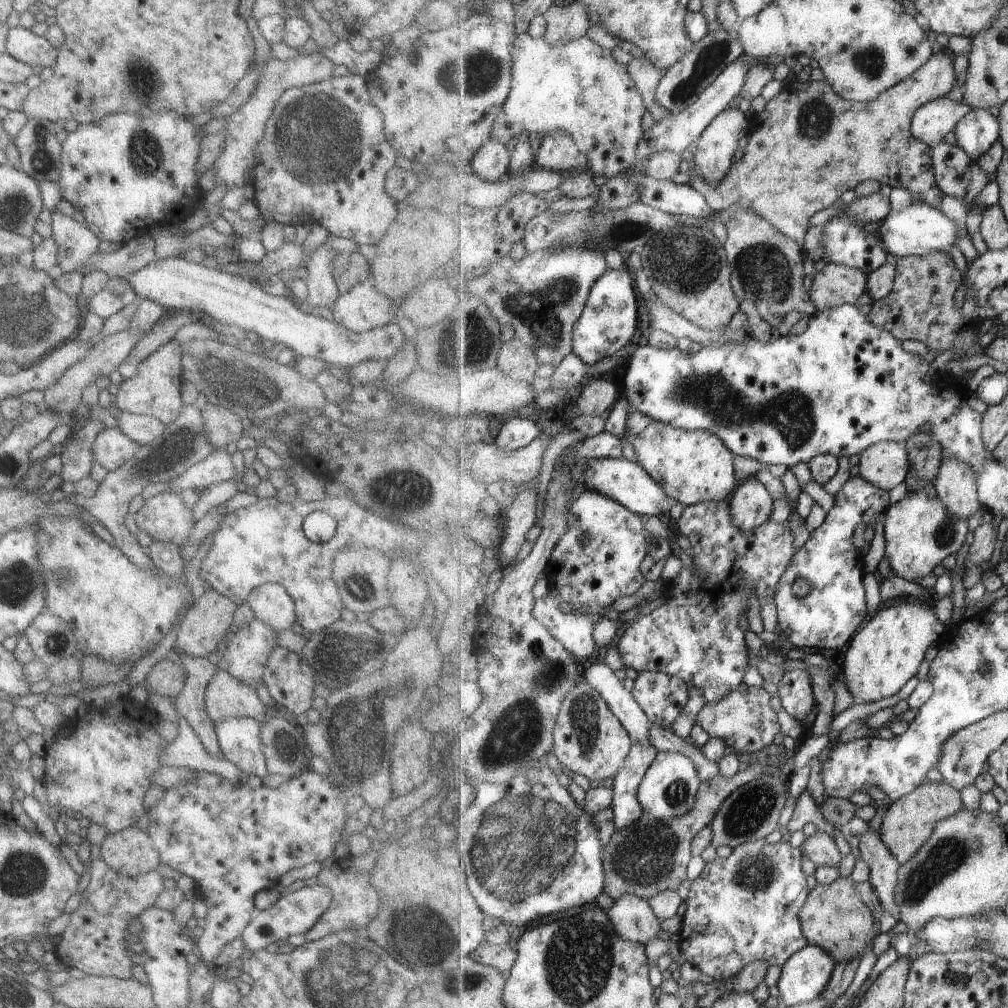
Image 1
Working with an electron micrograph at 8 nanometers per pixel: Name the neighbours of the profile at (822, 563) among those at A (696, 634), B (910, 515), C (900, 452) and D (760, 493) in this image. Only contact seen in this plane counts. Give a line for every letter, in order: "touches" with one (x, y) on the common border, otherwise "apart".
A: touches (783, 574)
B: touches (885, 512)
C: touches (873, 483)
D: apart

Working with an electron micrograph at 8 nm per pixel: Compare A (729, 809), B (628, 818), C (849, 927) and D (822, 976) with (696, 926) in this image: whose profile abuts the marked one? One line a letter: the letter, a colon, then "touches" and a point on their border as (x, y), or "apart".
A: touches (748, 841)
B: apart
C: touches (800, 919)
D: touches (795, 954)

